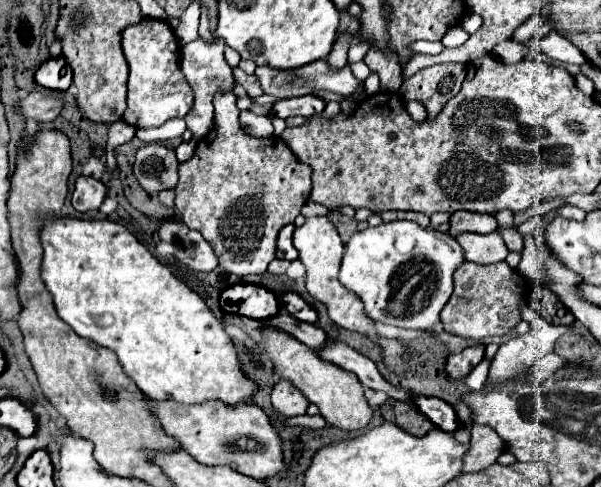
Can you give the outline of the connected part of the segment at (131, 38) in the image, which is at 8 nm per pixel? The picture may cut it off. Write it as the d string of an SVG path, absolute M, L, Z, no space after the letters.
M143 18L139 24L127 26L121 32L121 48L129 64L129 92L127 92L127 110L123 120L135 128L153 128L161 126L169 118L183 118L193 106L193 92L179 68L179 40L173 34L173 28L165 20Z

